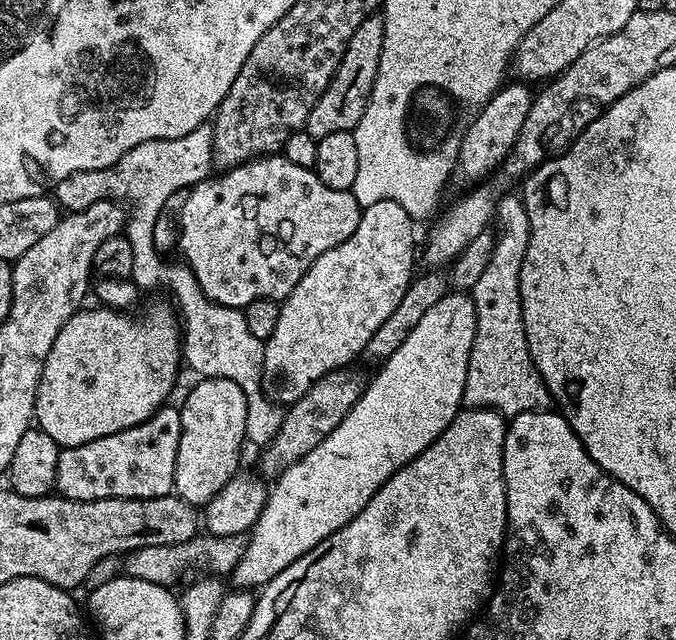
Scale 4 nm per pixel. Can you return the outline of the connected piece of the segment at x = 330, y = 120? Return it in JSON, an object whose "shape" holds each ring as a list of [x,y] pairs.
{"shape":[[[373,14],[354,30],[354,38],[346,46],[342,54],[342,62],[334,74],[334,78],[326,86],[326,90],[314,102],[303,131],[311,134],[316,141],[326,138],[326,134],[352,132],[358,126],[362,114],[368,105],[368,99],[374,86],[374,78],[378,74],[378,62],[382,58],[382,38],[384,37],[384,17]]]}

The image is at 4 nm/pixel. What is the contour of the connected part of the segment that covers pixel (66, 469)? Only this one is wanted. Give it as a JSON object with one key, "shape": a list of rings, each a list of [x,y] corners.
{"shape":[[[161,406],[157,408],[154,414],[141,424],[130,426],[126,430],[118,430],[118,434],[106,434],[94,442],[86,442],[77,448],[61,448],[60,457],[58,458],[58,474],[56,475],[55,491],[59,495],[70,498],[71,500],[105,500],[111,496],[117,496],[123,500],[145,500],[146,498],[158,498],[159,496],[169,495],[173,491],[172,483],[174,482],[174,462],[178,458],[178,438],[182,438],[182,418],[180,417],[179,407]]]}

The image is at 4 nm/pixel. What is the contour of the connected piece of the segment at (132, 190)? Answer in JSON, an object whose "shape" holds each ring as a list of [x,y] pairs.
{"shape":[[[206,123],[190,130],[190,134],[182,134],[182,138],[142,142],[108,168],[70,174],[54,186],[54,199],[68,212],[86,210],[86,206],[96,200],[115,200],[126,205],[126,235],[134,250],[134,270],[130,278],[141,290],[169,288],[176,295],[174,304],[182,317],[183,363],[187,367],[189,364],[197,377],[230,378],[230,382],[242,386],[248,407],[244,431],[247,443],[263,446],[278,434],[285,414],[285,409],[273,404],[264,392],[265,341],[250,334],[241,309],[208,300],[188,264],[164,260],[163,254],[156,249],[156,223],[168,199],[175,192],[183,193],[192,185],[207,180],[212,171],[212,125]]]}

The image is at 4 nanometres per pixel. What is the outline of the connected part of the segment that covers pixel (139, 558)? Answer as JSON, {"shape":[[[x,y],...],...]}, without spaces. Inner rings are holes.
{"shape":[[[197,534],[190,542],[178,546],[142,546],[127,553],[122,560],[122,572],[125,576],[142,578],[142,582],[154,582],[158,586],[171,589],[183,576],[193,574],[211,574],[216,578],[227,577],[236,569],[242,554],[248,545],[248,536],[209,536]]]}

